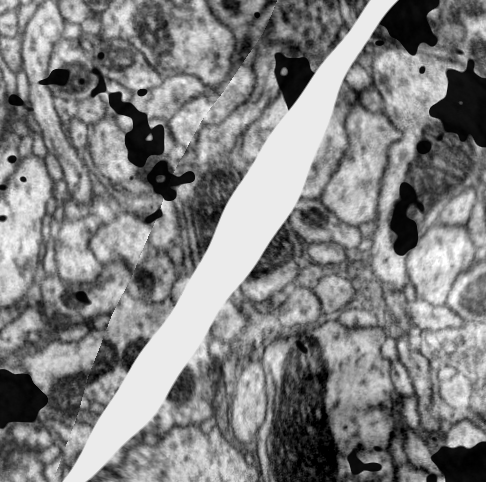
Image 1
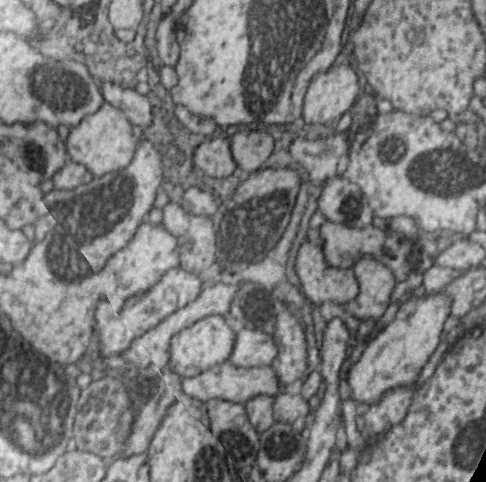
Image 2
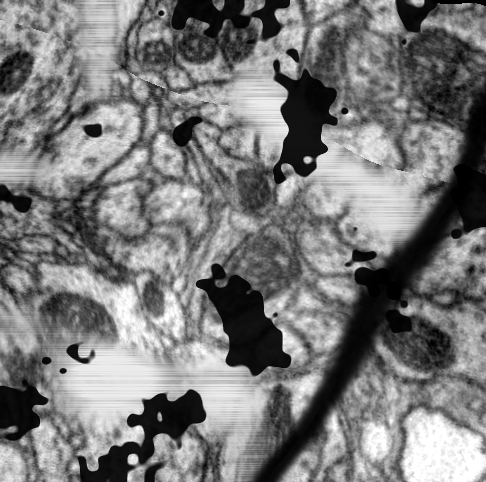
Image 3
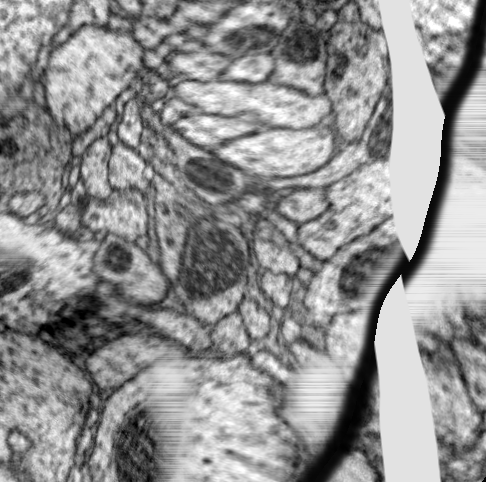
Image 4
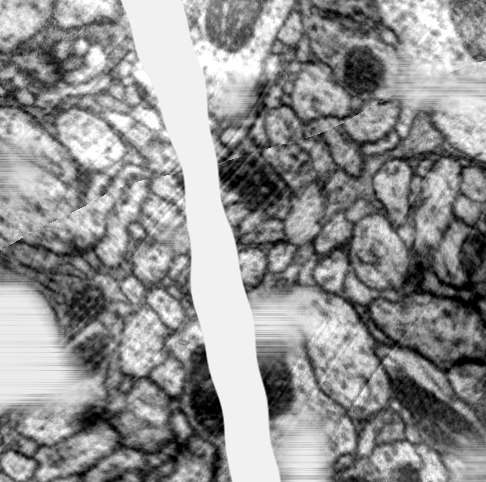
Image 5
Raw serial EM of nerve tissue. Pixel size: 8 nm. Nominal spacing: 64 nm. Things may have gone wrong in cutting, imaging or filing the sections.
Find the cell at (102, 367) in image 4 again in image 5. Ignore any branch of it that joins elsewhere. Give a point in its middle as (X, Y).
(93, 145)

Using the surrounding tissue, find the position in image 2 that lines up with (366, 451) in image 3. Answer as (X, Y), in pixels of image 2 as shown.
(139, 5)

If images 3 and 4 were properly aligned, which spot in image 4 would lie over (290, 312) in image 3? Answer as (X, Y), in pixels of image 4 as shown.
(244, 300)

